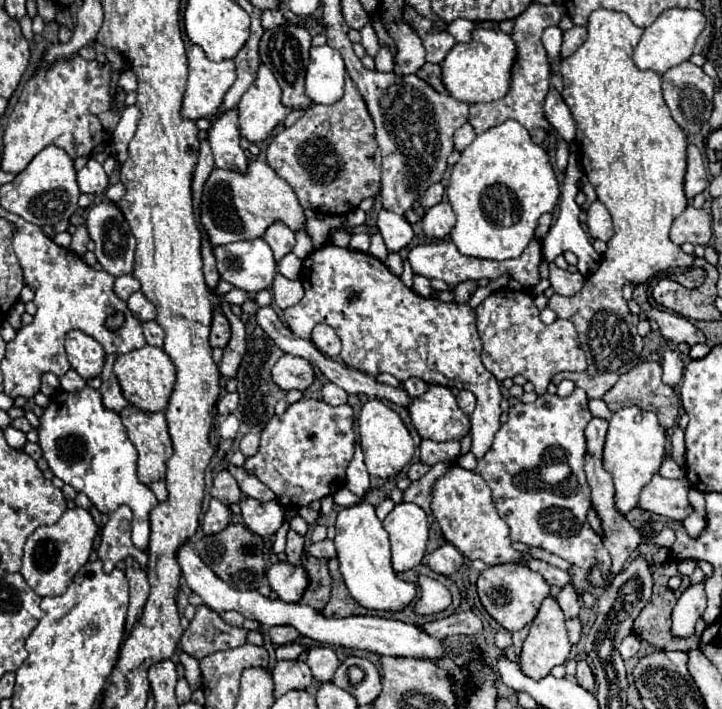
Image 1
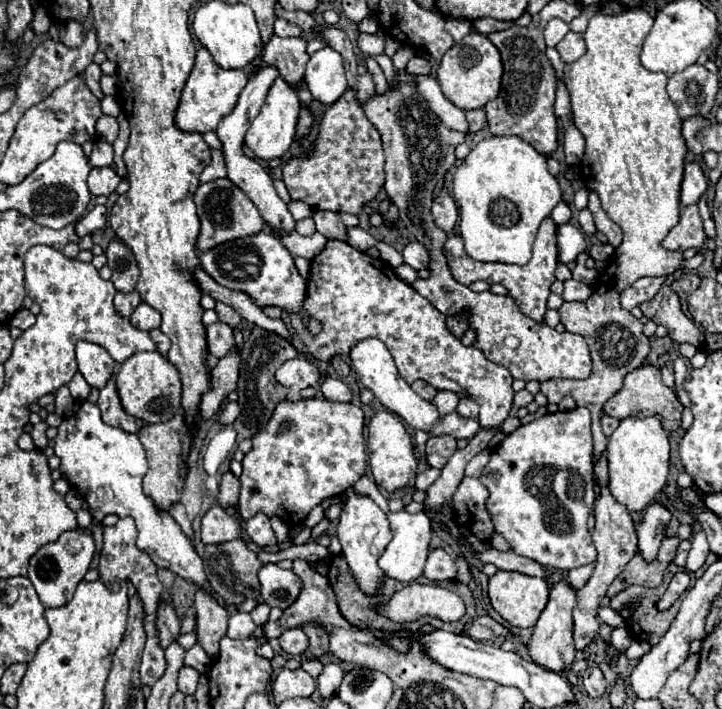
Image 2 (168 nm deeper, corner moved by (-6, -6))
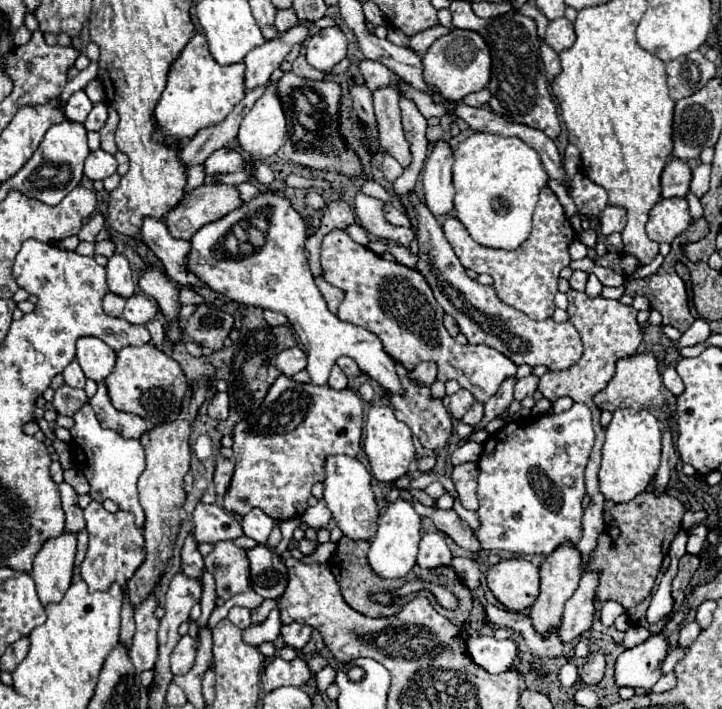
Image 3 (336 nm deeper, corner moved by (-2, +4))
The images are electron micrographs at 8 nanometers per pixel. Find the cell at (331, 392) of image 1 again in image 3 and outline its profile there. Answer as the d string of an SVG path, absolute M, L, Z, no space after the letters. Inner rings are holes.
M335 364L333 370L331 370L331 376L329 376L329 386L335 388L335 390L343 390L347 388L347 376L343 374L343 370Z

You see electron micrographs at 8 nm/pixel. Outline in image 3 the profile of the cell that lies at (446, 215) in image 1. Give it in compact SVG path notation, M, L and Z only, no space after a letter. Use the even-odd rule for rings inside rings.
M439 140L423 166L423 186L425 186L425 204L435 216L445 216L453 210L455 188L451 182L453 166L453 148L449 142Z

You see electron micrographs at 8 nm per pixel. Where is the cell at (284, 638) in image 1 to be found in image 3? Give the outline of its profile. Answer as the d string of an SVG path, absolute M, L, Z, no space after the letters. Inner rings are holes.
M297 622L287 624L287 626L281 628L281 638L285 640L287 646L301 650L309 642L309 638L311 638L311 626L297 624Z

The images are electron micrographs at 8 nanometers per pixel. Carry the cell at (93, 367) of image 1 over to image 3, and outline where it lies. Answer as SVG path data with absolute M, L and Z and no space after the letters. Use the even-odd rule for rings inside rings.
M83 336L77 340L77 362L81 364L87 378L101 382L105 380L113 366L117 354L99 338Z

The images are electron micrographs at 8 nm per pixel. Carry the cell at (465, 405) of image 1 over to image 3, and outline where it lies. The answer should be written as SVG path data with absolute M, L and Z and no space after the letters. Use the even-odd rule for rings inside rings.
M461 388L459 392L455 392L455 394L449 398L449 412L451 412L451 416L457 418L457 420L461 420L463 414L473 406L473 402L475 402L473 394Z

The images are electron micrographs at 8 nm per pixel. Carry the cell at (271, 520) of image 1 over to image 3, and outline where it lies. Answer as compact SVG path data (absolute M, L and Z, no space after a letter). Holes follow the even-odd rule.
M253 508L249 514L243 516L241 526L243 526L245 536L253 538L257 544L267 544L267 538L271 530L277 526L277 522L269 518L265 512L261 512L259 508Z

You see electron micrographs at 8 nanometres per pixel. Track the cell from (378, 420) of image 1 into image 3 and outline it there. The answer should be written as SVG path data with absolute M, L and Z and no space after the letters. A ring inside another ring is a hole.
M371 406L365 422L365 444L363 444L371 474L379 482L395 482L403 474L409 472L409 462L415 458L415 446L413 446L413 434L407 424L399 422L393 414L391 406Z

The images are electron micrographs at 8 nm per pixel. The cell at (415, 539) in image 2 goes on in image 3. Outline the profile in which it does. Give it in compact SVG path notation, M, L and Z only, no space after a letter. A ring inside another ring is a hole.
M405 500L391 502L385 514L379 518L377 534L371 538L371 548L367 554L371 570L381 578L403 578L415 566L419 540L421 540L421 518L413 510L413 506Z

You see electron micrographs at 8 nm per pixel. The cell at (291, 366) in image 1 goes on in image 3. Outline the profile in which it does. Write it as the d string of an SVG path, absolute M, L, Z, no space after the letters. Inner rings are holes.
M289 348L289 350L283 350L277 360L275 360L275 368L281 370L285 376L293 376L297 372L301 372L303 368L307 366L307 354L301 350L301 348Z

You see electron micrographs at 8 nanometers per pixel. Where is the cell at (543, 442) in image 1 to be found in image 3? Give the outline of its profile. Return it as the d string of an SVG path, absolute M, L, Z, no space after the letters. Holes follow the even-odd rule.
M573 404L571 410L563 412L563 414L531 414L527 418L517 418L509 424L505 424L501 430L497 430L495 434L491 434L485 442L483 442L483 452L481 452L481 460L477 464L479 468L479 488L477 488L477 496L479 496L479 522L481 526L475 532L479 544L483 550L507 550L513 554L551 554L557 546L561 546L561 542L573 542L577 544L581 540L581 514L583 514L583 506L581 500L585 496L585 480L583 480L583 470L587 466L591 448L595 442L595 432L591 428L591 410L585 404Z

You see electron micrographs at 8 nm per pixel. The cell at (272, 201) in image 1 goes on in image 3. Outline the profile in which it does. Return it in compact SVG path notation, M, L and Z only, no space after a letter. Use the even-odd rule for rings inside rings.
M203 184L187 194L165 216L165 226L173 238L189 240L201 226L223 218L225 214L229 214L229 210L241 206L241 202L243 200L239 198L235 186Z

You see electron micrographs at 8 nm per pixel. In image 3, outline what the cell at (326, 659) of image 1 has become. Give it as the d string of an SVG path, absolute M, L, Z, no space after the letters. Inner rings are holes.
M325 666L321 672L315 674L315 682L317 682L317 690L325 692L327 686L335 680L335 668L333 666Z

